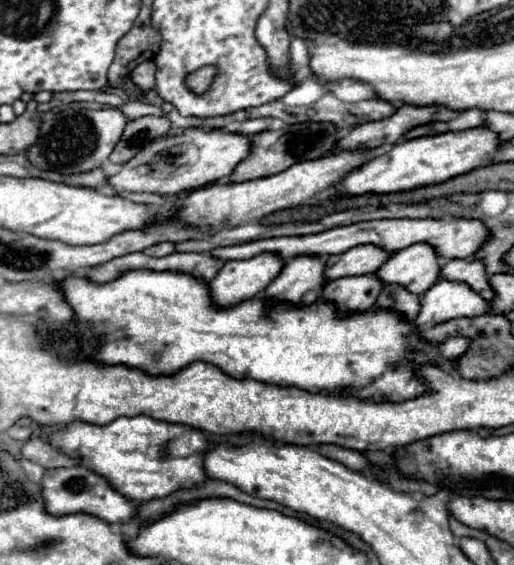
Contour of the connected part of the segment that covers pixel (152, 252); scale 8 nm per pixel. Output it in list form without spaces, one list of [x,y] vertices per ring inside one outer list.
[[[161,242],[161,244],[155,244],[155,246],[145,248],[143,252],[149,254],[149,256],[165,256],[165,254],[175,252],[175,244],[171,244],[171,242]]]

